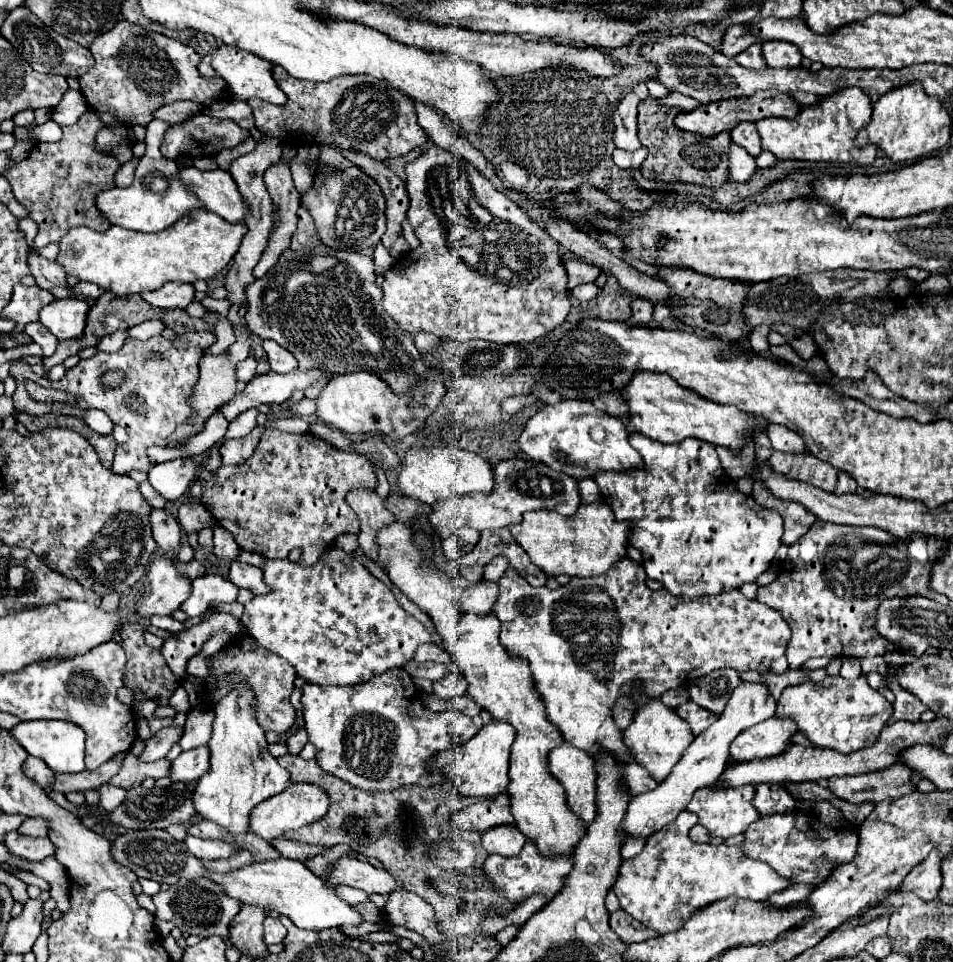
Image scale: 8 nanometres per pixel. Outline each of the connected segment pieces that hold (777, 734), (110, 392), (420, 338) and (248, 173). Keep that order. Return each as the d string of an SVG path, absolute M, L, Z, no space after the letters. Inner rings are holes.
M773 716L749 730L743 730L731 744L731 758L749 762L783 754L791 746L791 738L795 732L799 730L793 720Z
M187 332L177 336L175 340L169 340L165 336L155 336L145 342L129 338L121 350L113 354L97 352L93 358L79 360L75 368L67 370L63 378L63 392L77 396L77 406L55 406L55 410L75 416L81 416L85 408L103 410L111 418L111 422L123 426L129 436L125 444L117 446L111 470L115 474L127 474L131 470L147 472L151 464L145 450L153 444L165 446L165 438L191 418L193 410L191 406L187 406L187 394L197 382L199 358L203 350L213 342L213 332ZM115 368L123 370L125 380L115 388L103 386L101 376ZM161 400L163 404L155 404Z
M419 332L414 336L414 342L419 351L431 352L440 348L436 345L439 342L438 337L431 333Z
M267 136L267 138L259 140L259 144L255 146L253 152L249 152L249 154L239 156L237 160L233 160L233 164L229 168L229 172L231 172L231 176L233 176L235 184L237 184L237 190L243 196L245 206L249 208L249 216L245 218L245 224L247 224L249 232L245 234L245 238L241 242L241 248L239 248L239 252L233 258L233 266L229 268L229 272L225 276L225 290L229 292L227 300L231 302L231 306L233 304L241 304L241 306L247 304L245 288L255 280L253 268L257 266L257 262L259 262L259 258L261 258L261 254L263 254L263 250L265 250L265 246L269 242L269 232L273 228L273 204L271 204L269 192L265 188L263 174L265 174L265 170L271 164L275 164L279 160L281 160L281 142L277 142L277 138L269 138Z

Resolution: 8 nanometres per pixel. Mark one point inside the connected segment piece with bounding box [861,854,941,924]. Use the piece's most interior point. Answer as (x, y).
(923, 882)

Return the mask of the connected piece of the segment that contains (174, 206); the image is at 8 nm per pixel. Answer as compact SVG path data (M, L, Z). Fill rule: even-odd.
M153 120L147 126L147 138L145 138L147 150L145 150L145 156L137 164L135 180L131 186L127 186L127 188L115 186L111 190L105 190L103 194L97 194L97 210L113 226L121 226L121 228L137 230L137 232L159 232L159 230L169 228L173 222L177 222L177 218L181 218L189 210L201 208L201 202L197 202L197 196L193 192L185 190L185 186L181 186L181 182L177 182L175 162L165 158L159 152L159 144L169 126L171 124L167 124L163 120Z

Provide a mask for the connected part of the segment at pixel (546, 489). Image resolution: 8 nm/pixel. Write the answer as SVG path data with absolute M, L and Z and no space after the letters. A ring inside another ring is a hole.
M505 460L495 466L495 488L491 494L469 494L437 502L429 514L429 524L441 538L447 538L461 526L481 532L519 524L527 510L553 510L563 516L573 516L579 504L579 484L567 474L549 470L549 466L535 460Z

